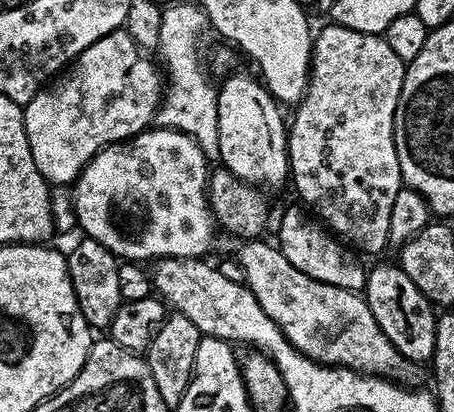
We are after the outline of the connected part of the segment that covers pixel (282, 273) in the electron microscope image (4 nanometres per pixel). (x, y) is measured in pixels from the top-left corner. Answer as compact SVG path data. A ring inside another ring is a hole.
M247 241L237 254L237 260L247 275L246 286L257 297L261 309L269 313L269 317L285 333L289 342L297 348L305 357L309 357L318 363L347 367L350 371L358 371L368 375L386 377L392 381L407 381L414 371L416 364L406 360L399 354L399 350L381 333L373 313L369 309L366 298L354 291L346 291L337 285L325 285L325 281L313 281L301 269L293 269L289 261L284 257L278 246L271 247L264 241Z

